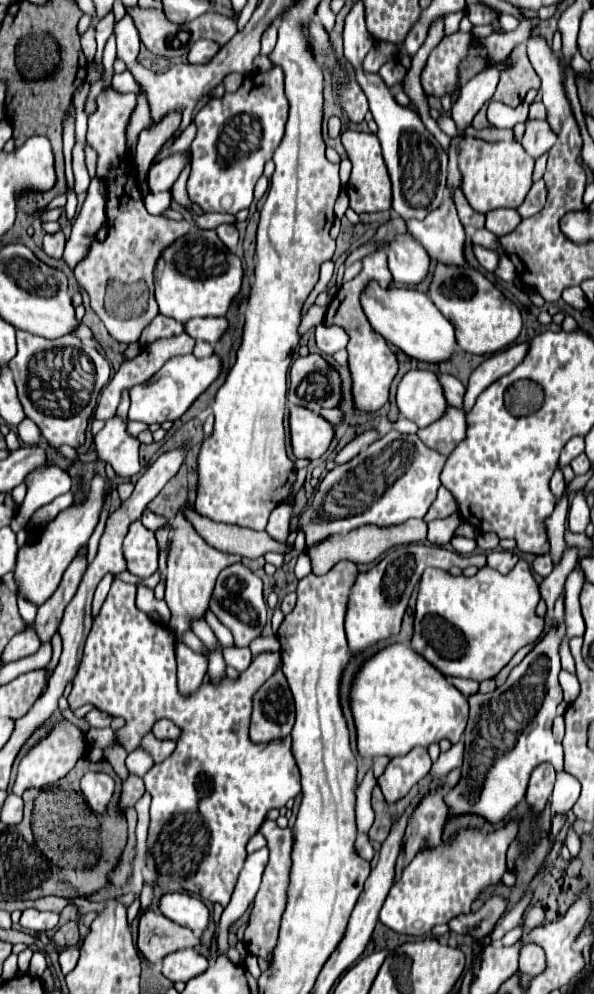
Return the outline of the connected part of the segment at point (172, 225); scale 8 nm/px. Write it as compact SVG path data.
M107 87L97 95L97 109L89 115L87 143L97 151L97 177L105 179L105 183L107 183L107 239L105 239L105 243L93 243L89 255L73 271L77 285L81 289L85 289L91 299L91 309L105 323L109 335L115 337L119 343L139 341L141 331L159 313L155 295L153 295L153 287L155 287L153 285L153 269L155 269L157 257L161 255L161 251L167 245L171 245L175 239L179 239L181 235L185 235L189 231L187 221L171 221L171 219L165 219L159 215L149 215L143 205L143 197L139 193L133 173L131 173L131 163L129 163L127 147L125 147L125 127L127 127L133 107L135 107L133 93L119 93L113 87Z

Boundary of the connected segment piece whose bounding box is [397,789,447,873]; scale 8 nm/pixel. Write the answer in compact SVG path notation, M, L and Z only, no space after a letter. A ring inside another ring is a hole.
M439 789L439 793L429 793L411 815L403 837L403 849L397 859L397 873L401 873L401 869L407 863L411 863L419 851L433 849L439 845L447 815L443 795L445 795L443 789Z

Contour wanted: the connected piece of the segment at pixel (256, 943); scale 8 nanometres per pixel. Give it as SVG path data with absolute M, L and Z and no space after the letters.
M265 821L261 825L261 833L267 839L267 847L269 847L271 855L269 855L269 863L267 863L265 873L263 873L263 883L261 883L261 887L257 891L257 897L255 897L255 903L253 903L253 909L251 909L251 917L249 917L249 925L245 929L243 943L247 947L247 951L251 951L253 955L263 957L263 959L269 961L271 951L273 951L273 947L277 943L279 921L281 921L281 913L285 909L285 899L287 899L289 867L291 867L289 855L291 855L291 847L293 847L293 835L291 835L291 829L279 829L275 825L275 821Z

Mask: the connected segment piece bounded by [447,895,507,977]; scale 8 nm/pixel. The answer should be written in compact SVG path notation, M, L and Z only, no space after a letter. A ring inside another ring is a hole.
M493 895L491 899L485 901L485 905L475 911L475 913L467 913L467 915L459 915L455 919L451 919L447 925L451 931L461 933L461 935L471 935L477 941L477 949L473 949L473 963L471 963L471 971L473 977L479 971L479 963L481 963L481 951L483 947L489 943L489 937L497 925L497 921L501 919L501 915L507 911L507 899Z

